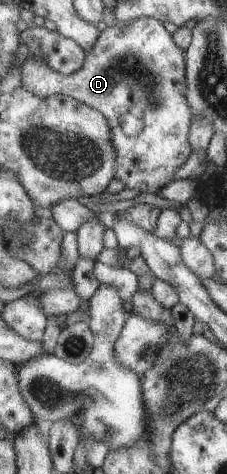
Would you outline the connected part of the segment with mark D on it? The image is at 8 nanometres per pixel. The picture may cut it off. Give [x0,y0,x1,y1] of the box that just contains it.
[21,17,193,194]

